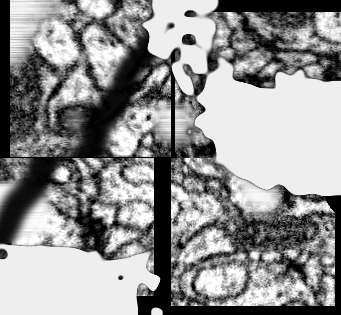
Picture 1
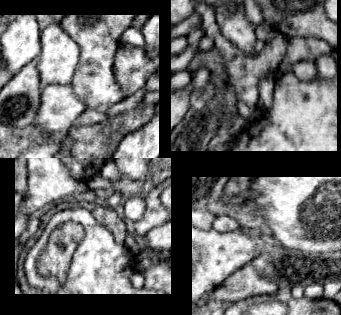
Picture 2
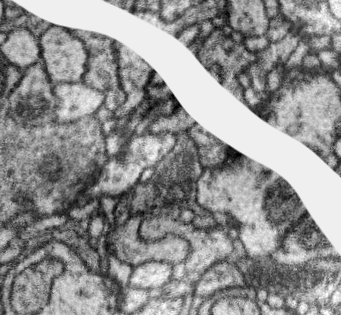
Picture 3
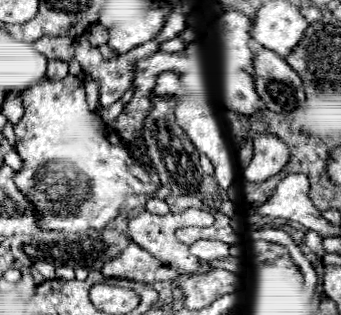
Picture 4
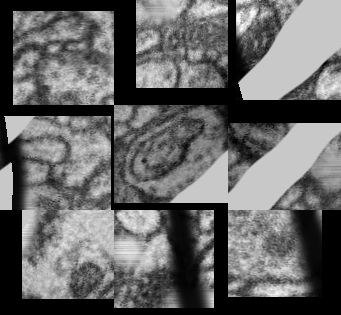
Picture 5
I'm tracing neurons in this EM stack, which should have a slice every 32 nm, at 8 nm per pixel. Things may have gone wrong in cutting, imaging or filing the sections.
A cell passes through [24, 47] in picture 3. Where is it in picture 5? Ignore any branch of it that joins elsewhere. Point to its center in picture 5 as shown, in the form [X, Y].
[140, 217]

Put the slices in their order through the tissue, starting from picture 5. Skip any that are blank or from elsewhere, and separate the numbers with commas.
5, 3, 1, 4, 2

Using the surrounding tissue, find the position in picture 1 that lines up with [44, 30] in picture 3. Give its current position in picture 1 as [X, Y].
[85, 25]

